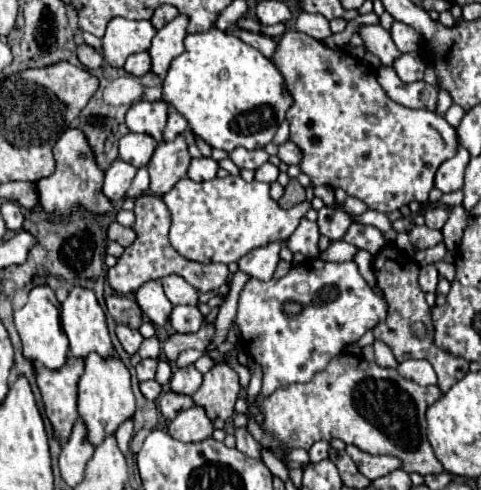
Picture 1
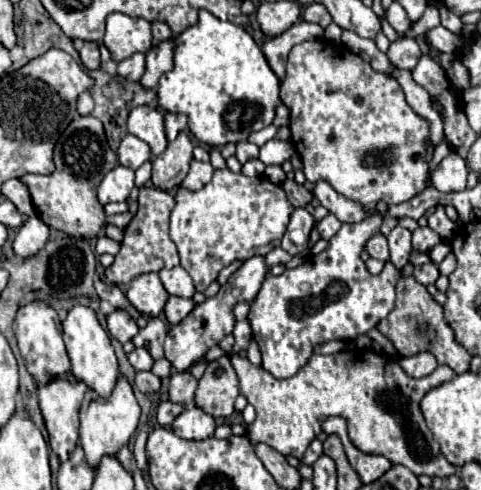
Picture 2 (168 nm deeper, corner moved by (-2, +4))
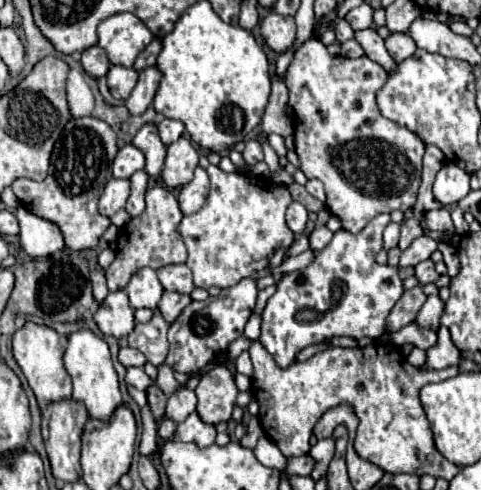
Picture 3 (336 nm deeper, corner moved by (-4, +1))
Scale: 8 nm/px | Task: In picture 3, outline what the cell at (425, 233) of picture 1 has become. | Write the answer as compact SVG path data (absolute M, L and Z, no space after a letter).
M422 235L418 239L412 241L412 245L400 255L400 267L408 267L408 265L416 265L420 261L430 259L430 255L436 251L436 241L428 235Z

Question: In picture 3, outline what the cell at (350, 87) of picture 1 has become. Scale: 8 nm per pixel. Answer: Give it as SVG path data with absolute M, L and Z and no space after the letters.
M310 37L294 51L284 77L290 91L288 105L294 109L294 143L302 163L300 169L308 179L320 179L324 183L328 195L326 207L342 221L342 229L350 233L358 233L380 213L390 213L394 209L408 211L416 207L424 143L414 131L390 123L390 119L378 111L376 93L382 89L382 83L386 83L386 75L388 73L366 55L358 59L330 55L320 39Z

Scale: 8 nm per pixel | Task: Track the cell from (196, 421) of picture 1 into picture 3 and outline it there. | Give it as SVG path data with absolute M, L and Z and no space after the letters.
M192 413L192 415L188 415L186 421L178 423L174 439L176 441L192 441L200 447L208 447L216 439L216 427L210 423L204 423L198 413Z

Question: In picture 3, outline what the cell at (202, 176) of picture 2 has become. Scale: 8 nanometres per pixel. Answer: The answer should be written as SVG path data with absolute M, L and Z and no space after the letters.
M196 167L194 179L188 185L182 187L180 197L178 197L182 213L184 215L196 213L204 205L208 191L210 191L210 179L208 179L208 175L206 175L206 171L202 167Z

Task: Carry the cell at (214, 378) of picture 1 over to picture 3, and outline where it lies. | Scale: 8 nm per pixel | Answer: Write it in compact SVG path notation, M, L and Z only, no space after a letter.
M216 365L208 373L204 373L194 391L198 395L196 411L202 421L216 425L232 417L238 389L226 365Z

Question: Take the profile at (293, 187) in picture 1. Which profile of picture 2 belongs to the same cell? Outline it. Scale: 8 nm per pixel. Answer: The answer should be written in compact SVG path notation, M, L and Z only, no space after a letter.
M286 180L286 182L282 184L282 188L284 188L284 192L288 194L290 204L296 206L296 208L298 208L298 206L306 206L306 204L312 202L312 192L306 190L302 184L298 184L296 180Z

